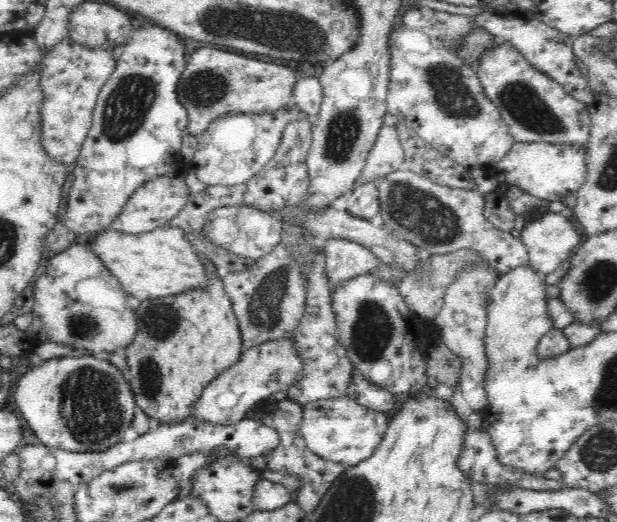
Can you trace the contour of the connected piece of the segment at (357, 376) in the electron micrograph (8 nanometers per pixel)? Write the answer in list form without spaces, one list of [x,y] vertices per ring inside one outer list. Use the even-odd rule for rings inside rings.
[[[358,369],[353,371],[346,395],[373,411],[389,413],[390,409],[394,407],[394,394],[368,381]]]

